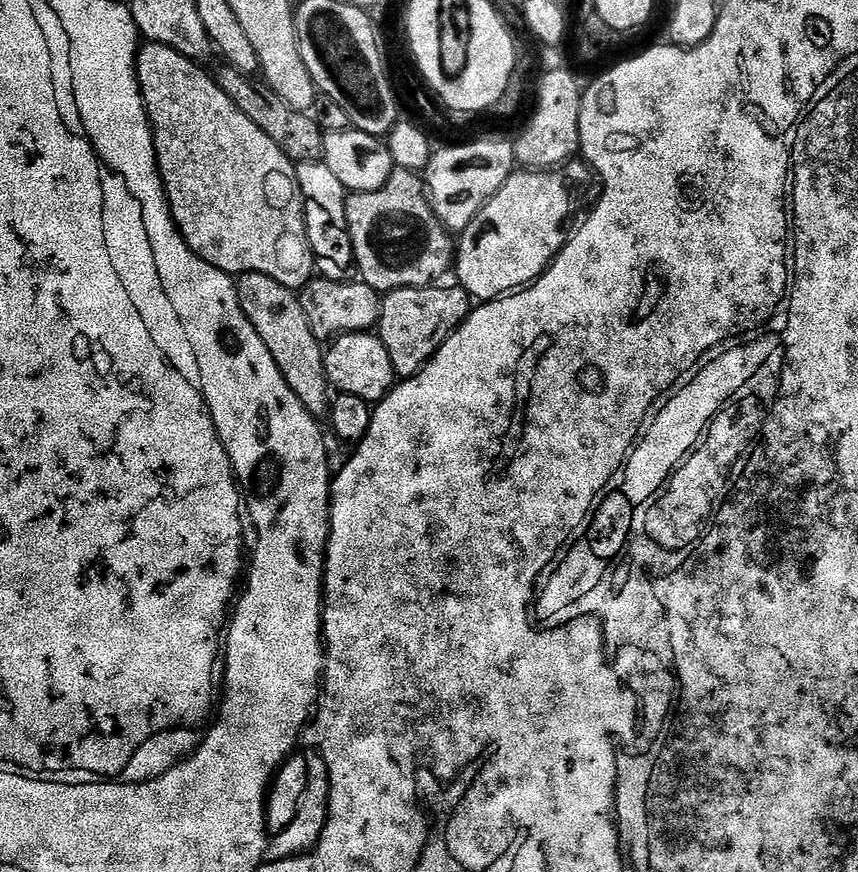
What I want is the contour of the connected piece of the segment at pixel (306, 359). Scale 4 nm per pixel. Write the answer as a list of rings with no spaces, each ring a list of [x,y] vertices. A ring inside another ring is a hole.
[[[257,272],[243,273],[236,280],[236,289],[242,314],[246,314],[250,326],[258,330],[258,338],[266,342],[266,350],[270,350],[270,358],[274,358],[278,370],[282,370],[290,390],[309,413],[323,415],[330,400],[330,385],[324,372],[325,349],[322,342],[314,338],[314,330],[310,330],[299,295],[293,289],[282,286],[282,282],[274,282],[274,278],[266,278],[266,274]]]

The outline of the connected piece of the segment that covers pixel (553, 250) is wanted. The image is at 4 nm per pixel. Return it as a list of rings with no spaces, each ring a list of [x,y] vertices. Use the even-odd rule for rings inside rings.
[[[556,170],[513,171],[508,181],[488,199],[488,203],[472,219],[467,230],[459,233],[454,257],[454,276],[456,272],[460,279],[457,280],[459,287],[463,288],[473,301],[499,300],[501,296],[528,287],[547,270],[554,257],[564,248],[564,227],[572,216],[572,192],[560,174]]]

